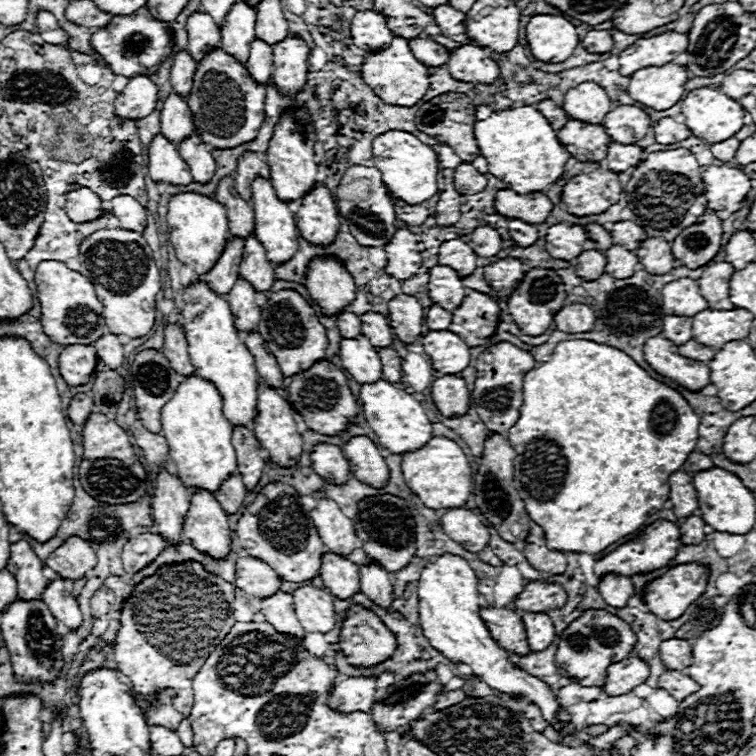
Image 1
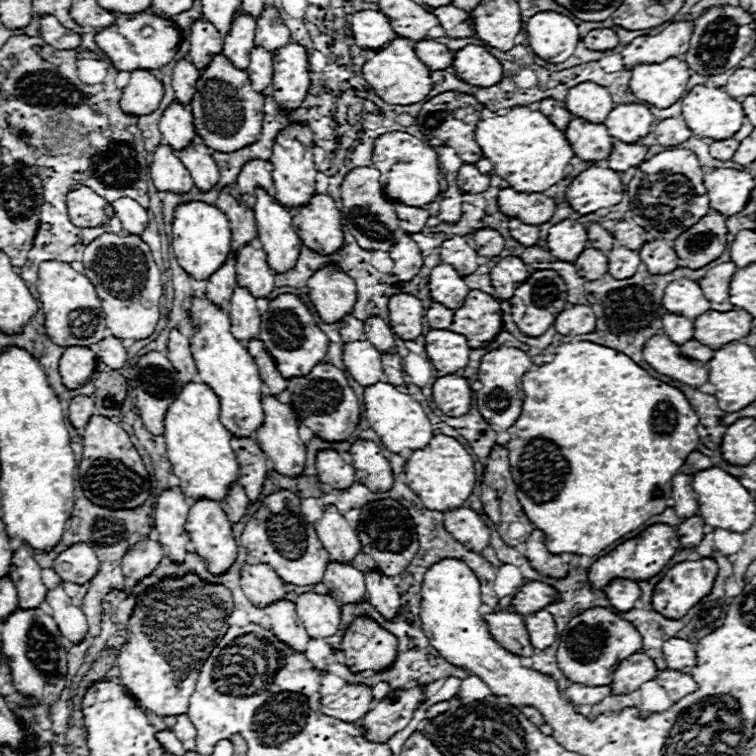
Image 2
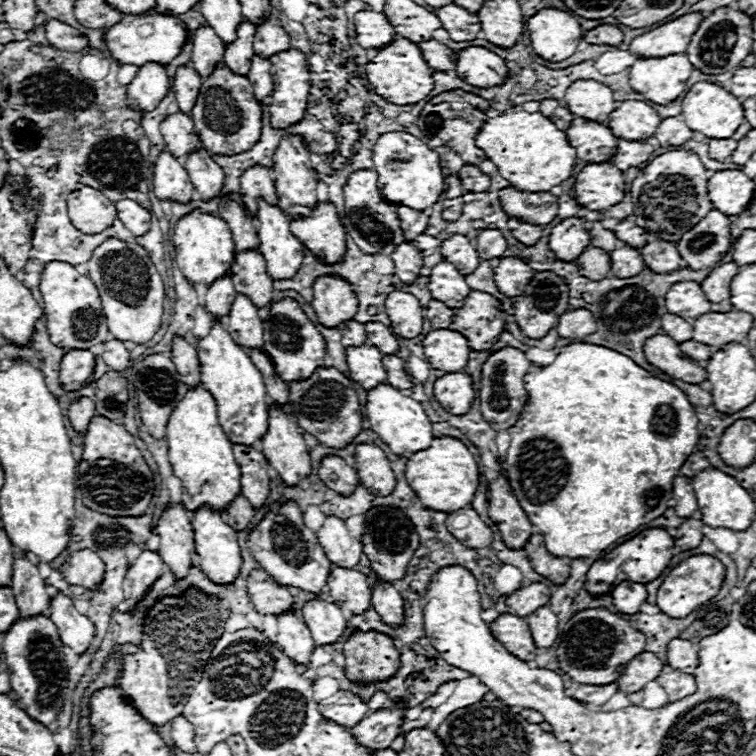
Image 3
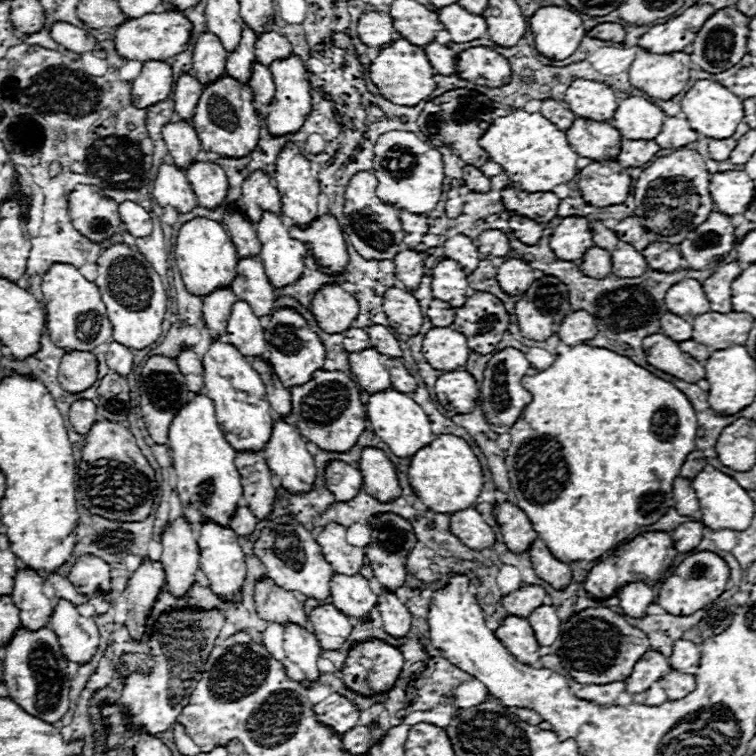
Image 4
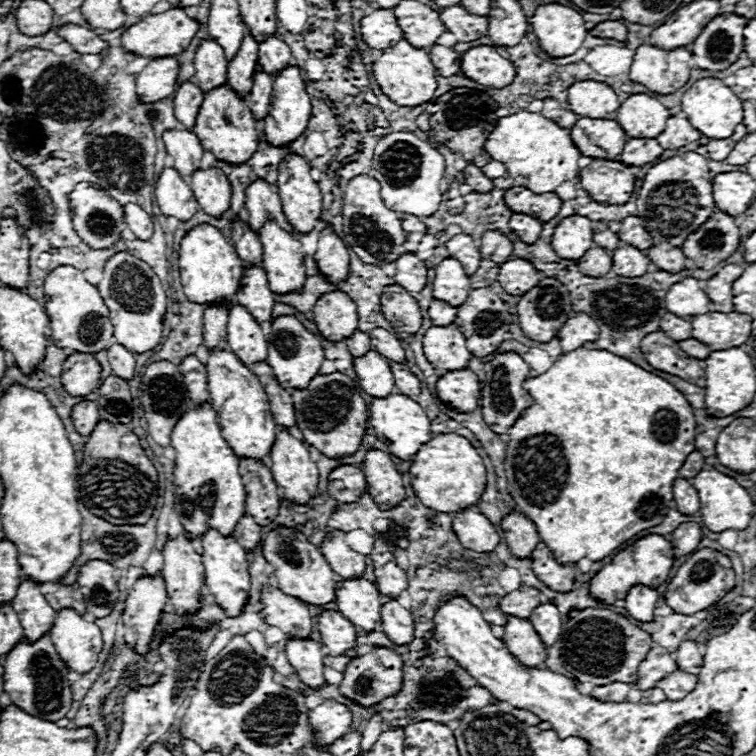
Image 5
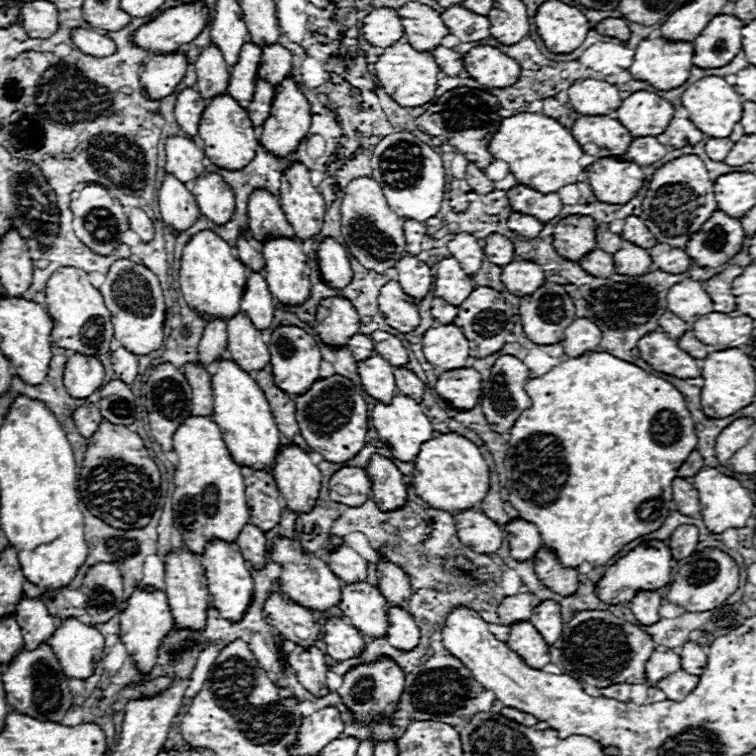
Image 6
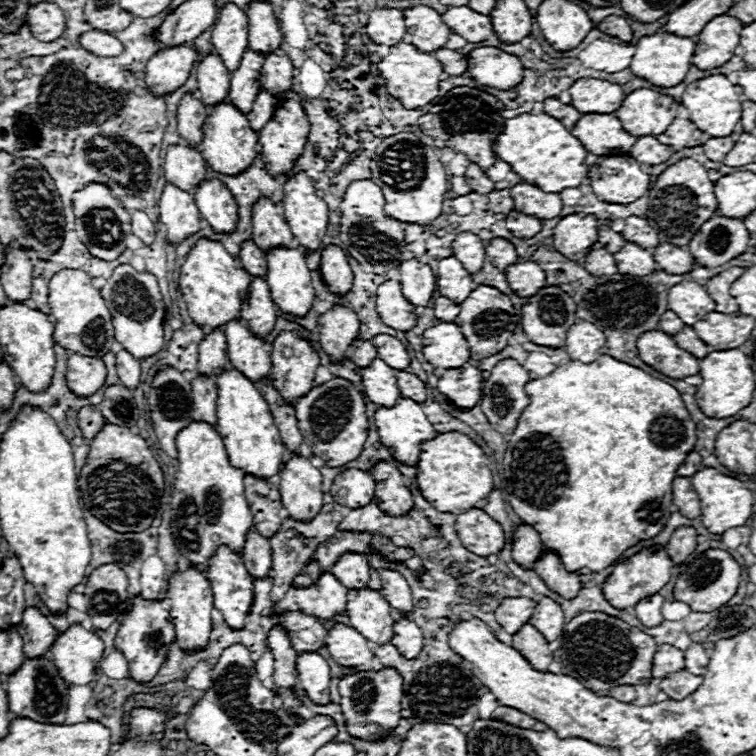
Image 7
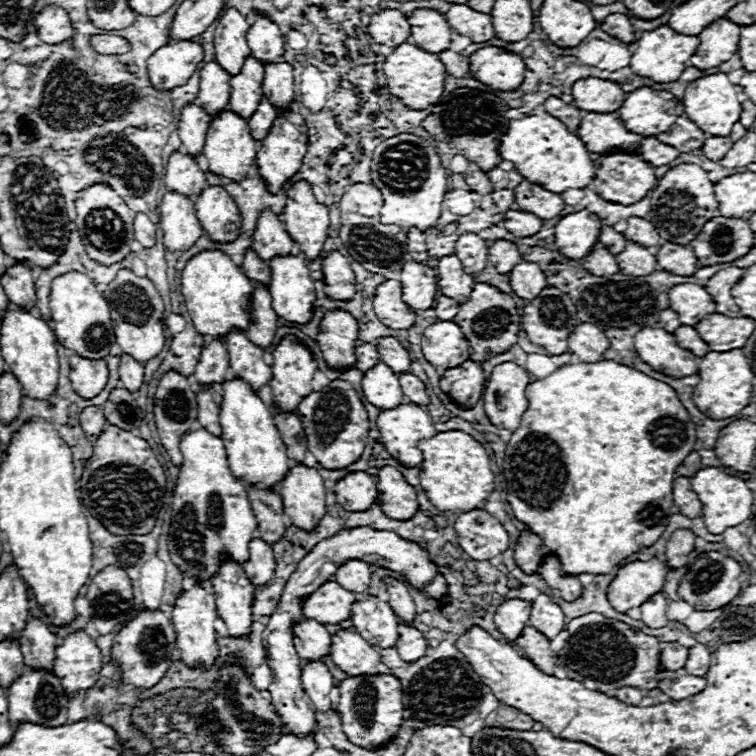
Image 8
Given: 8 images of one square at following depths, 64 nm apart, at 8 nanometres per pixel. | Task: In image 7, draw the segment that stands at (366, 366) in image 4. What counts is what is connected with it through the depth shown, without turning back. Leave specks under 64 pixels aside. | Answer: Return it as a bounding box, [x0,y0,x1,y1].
[362,358,402,406]

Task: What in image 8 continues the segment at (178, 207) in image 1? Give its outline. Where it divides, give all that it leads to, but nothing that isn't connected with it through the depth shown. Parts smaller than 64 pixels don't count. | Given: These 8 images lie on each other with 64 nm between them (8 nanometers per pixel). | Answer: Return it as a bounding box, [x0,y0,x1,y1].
[182,250,254,340]

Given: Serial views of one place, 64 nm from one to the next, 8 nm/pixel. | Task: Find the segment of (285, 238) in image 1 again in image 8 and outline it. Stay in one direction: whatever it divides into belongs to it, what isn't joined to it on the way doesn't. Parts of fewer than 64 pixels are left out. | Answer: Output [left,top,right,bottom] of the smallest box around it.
[270,256,314,324]

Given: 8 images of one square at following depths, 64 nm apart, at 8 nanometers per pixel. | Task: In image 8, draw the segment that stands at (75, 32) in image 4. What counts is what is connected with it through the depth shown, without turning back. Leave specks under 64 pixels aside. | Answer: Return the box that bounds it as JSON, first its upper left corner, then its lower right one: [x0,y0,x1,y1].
[92,34,130,54]

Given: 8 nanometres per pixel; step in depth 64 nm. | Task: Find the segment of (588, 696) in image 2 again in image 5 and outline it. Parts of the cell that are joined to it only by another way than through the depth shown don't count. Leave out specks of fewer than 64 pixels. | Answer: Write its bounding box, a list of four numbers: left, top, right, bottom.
[592,682,630,702]

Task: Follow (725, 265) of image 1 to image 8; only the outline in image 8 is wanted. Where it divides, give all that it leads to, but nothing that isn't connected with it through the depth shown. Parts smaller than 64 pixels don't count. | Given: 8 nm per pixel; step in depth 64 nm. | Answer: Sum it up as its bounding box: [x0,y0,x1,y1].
[705,268,746,304]

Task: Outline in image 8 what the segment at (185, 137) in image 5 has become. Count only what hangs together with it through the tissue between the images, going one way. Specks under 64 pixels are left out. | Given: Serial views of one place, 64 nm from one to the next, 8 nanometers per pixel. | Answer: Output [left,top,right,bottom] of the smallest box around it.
[166,152,206,198]

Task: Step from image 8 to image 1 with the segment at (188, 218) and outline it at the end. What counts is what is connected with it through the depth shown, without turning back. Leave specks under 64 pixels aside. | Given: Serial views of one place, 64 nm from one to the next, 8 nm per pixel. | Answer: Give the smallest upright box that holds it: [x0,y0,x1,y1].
[148,134,192,186]

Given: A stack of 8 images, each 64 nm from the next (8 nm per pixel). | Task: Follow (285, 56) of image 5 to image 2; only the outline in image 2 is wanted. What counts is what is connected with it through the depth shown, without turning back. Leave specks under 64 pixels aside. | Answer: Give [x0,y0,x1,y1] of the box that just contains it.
[254,8,290,50]

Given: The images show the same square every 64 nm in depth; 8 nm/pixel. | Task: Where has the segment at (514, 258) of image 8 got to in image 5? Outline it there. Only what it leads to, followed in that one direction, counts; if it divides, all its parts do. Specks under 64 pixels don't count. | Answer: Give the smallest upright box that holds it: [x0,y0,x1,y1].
[480,230,512,264]

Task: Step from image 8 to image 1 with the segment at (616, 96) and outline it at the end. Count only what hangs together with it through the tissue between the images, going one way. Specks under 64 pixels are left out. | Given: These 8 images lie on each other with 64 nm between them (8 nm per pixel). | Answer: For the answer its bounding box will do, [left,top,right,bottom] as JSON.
[562,82,612,124]

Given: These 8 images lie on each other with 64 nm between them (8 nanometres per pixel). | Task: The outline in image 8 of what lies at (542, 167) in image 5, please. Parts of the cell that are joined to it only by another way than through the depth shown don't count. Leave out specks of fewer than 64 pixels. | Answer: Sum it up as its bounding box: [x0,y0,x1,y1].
[498,112,596,194]

